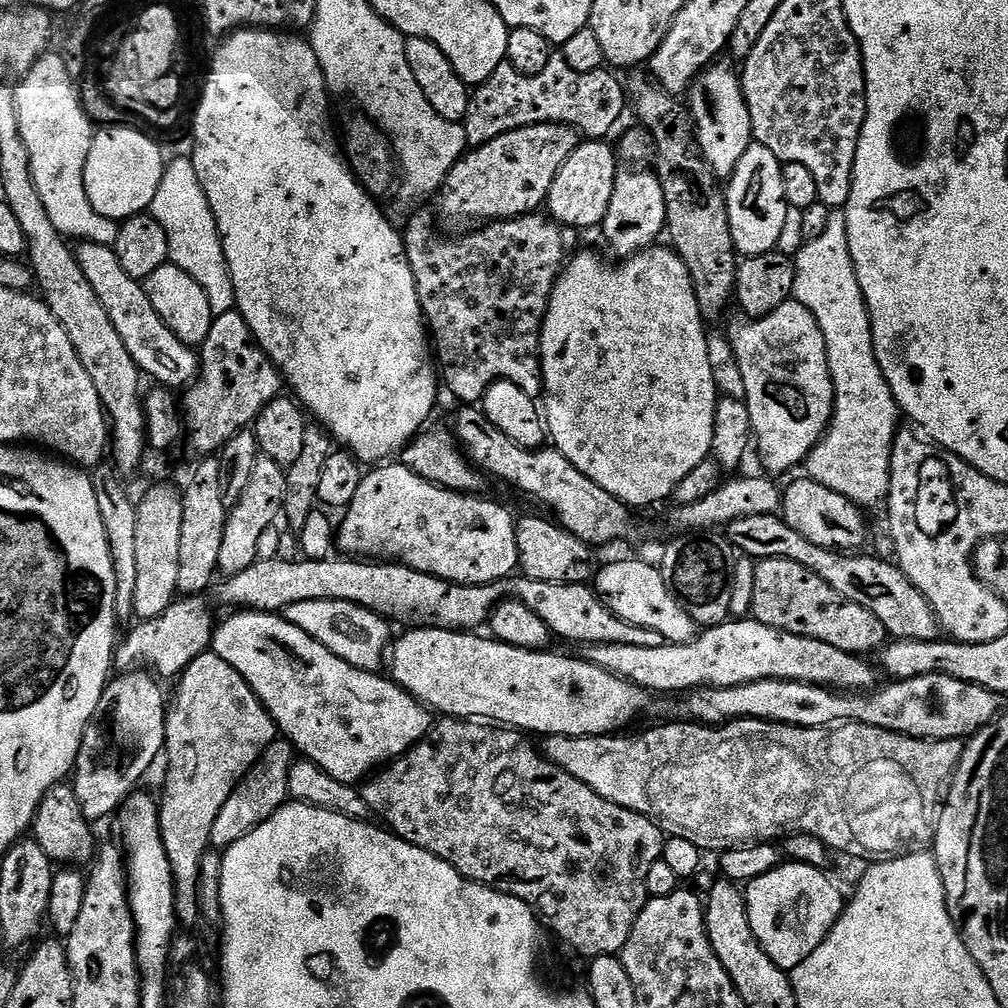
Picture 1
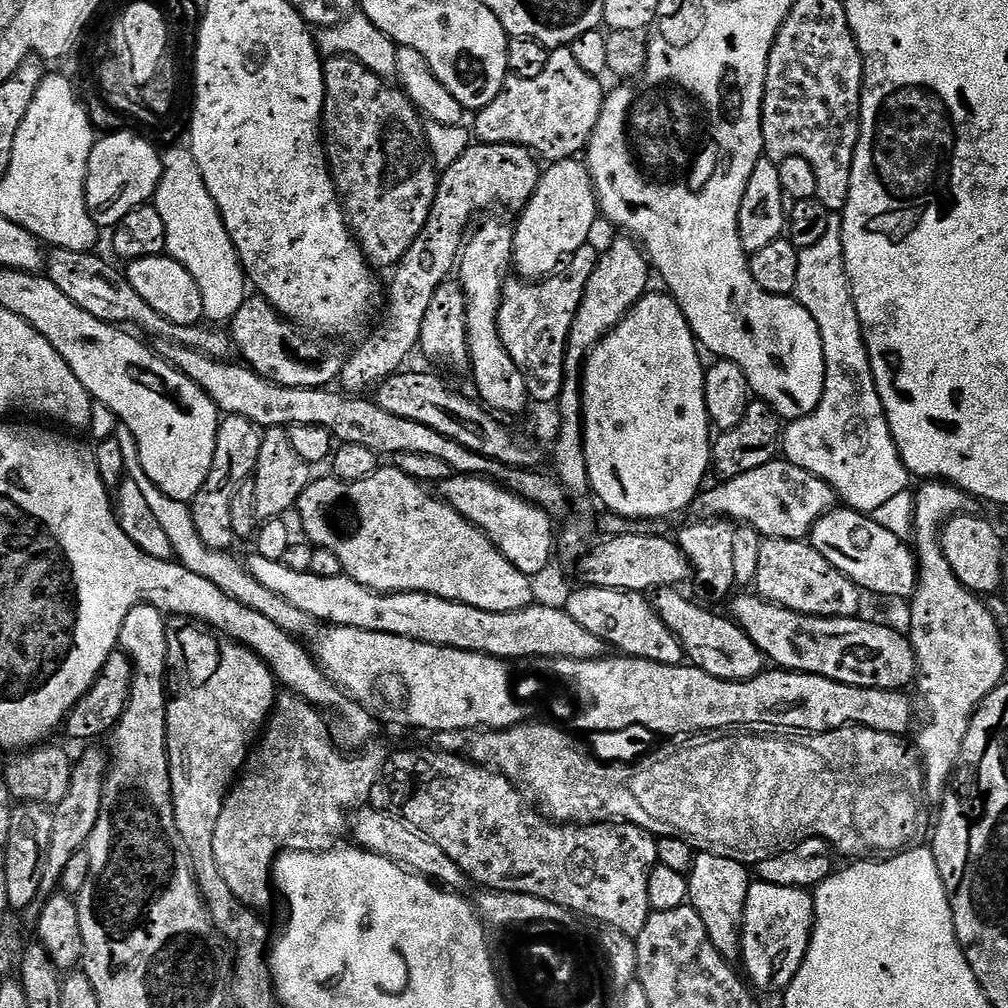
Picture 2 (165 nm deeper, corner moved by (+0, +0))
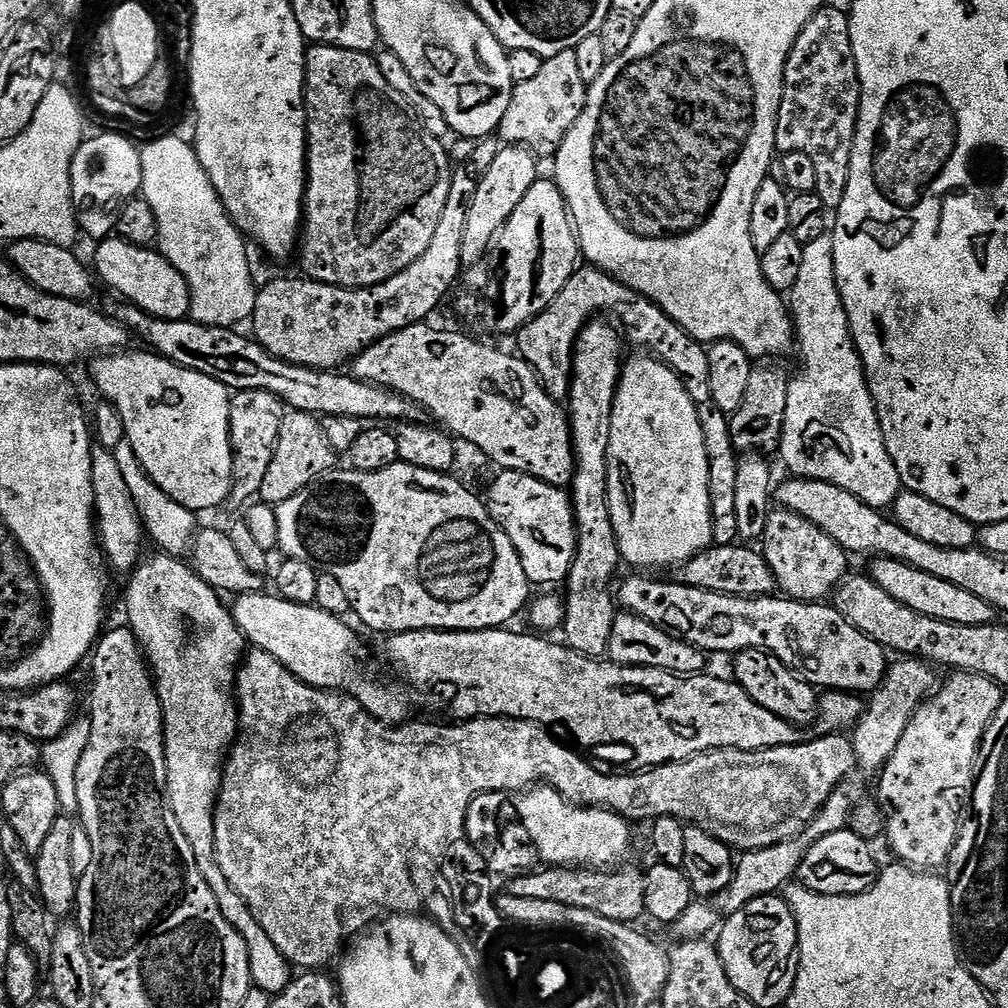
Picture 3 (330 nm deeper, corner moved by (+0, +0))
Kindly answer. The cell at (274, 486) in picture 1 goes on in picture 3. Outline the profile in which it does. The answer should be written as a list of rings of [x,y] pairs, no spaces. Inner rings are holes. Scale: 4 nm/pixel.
[[[285,411],[282,430],[278,430],[278,446],[274,450],[274,458],[270,458],[259,499],[275,506],[286,502],[286,498],[294,498],[294,494],[310,486],[314,480],[319,480],[325,472],[335,469],[336,460],[338,453],[330,446],[330,442],[326,442],[326,434],[317,417],[309,412]]]

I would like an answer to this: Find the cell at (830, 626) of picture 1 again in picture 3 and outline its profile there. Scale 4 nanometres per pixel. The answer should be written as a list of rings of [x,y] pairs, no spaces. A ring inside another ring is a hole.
[[[777,507],[766,521],[762,551],[776,579],[776,587],[785,597],[805,602],[824,602],[849,575],[849,553],[830,534],[818,530],[814,522],[806,522],[798,514]]]

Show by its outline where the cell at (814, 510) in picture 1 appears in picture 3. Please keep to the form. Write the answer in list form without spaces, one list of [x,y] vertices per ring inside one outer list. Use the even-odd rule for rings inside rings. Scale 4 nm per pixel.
[[[876,558],[871,564],[870,575],[875,584],[882,586],[882,590],[886,590],[890,598],[898,598],[902,606],[910,606],[910,610],[918,610],[918,614],[926,614],[926,618],[934,618],[958,626],[982,626],[993,623],[992,605],[978,598],[978,594],[970,594],[970,590],[962,590],[954,586],[954,582],[934,578],[934,574],[922,574],[922,570],[914,570],[914,566],[897,560]]]

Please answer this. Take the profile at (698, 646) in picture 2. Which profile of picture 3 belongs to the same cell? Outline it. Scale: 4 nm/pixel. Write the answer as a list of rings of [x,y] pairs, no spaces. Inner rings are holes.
[[[743,648],[735,653],[736,676],[735,683],[772,714],[778,714],[780,718],[797,726],[811,725],[816,719],[816,713],[820,706],[820,696],[817,689],[803,680],[793,668],[787,668],[777,656],[766,652],[762,648]]]

